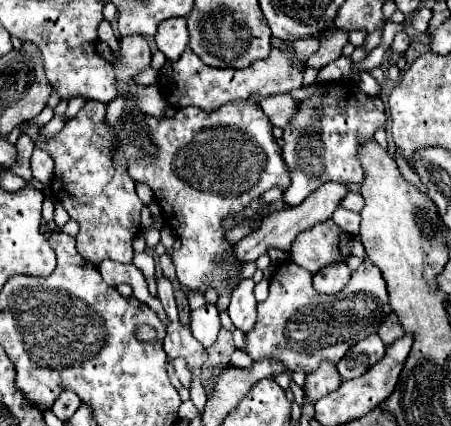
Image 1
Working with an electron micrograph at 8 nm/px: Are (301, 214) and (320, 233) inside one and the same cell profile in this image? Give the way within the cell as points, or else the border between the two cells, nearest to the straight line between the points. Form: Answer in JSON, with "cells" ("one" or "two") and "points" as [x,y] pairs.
{"cells":"two","points":[[288,253],[298,233],[313,227],[313,224],[332,218]]}

